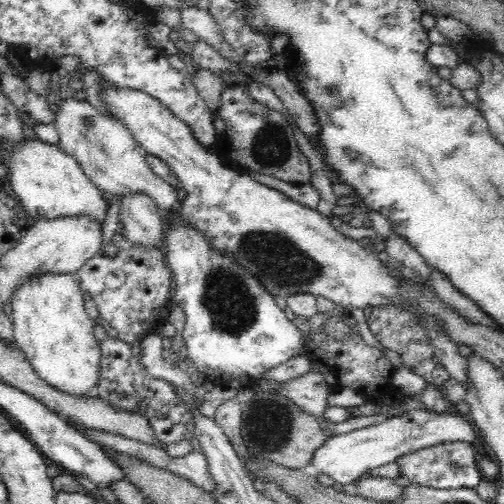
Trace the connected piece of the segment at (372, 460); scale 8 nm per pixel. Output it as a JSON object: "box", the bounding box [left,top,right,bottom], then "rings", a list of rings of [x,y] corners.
{"box":[313,410,476,484],"rings":[[[410,410],[398,417],[389,417],[380,424],[352,430],[346,434],[334,435],[325,444],[314,450],[313,462],[319,473],[332,477],[338,484],[350,484],[366,472],[390,464],[410,452],[444,442],[464,442],[472,444],[476,430],[468,415],[436,413],[427,410]]]}

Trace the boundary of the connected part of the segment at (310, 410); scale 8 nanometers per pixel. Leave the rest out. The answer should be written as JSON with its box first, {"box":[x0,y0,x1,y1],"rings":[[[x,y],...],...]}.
{"box":[273,372,331,423],"rings":[[[308,372],[288,382],[280,382],[273,392],[286,396],[300,411],[318,418],[319,423],[322,423],[328,421],[319,416],[322,417],[329,408],[327,399],[331,391],[319,372]]]}

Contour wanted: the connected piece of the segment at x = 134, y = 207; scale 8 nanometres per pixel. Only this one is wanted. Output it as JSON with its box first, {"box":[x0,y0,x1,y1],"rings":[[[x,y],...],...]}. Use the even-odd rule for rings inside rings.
{"box":[118,193,165,247],"rings":[[[128,193],[121,198],[118,224],[124,225],[124,237],[144,247],[160,247],[165,240],[164,215],[146,193]]]}

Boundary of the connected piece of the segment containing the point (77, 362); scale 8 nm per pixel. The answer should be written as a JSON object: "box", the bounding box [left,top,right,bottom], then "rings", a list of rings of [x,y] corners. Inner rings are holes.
{"box":[12,273,101,398],"rings":[[[44,273],[28,277],[20,284],[12,296],[12,313],[14,342],[24,351],[24,357],[32,365],[36,374],[48,385],[71,396],[92,398],[100,372],[101,350],[99,341],[94,337],[95,323],[84,311],[83,292],[80,283],[68,273]]]}

